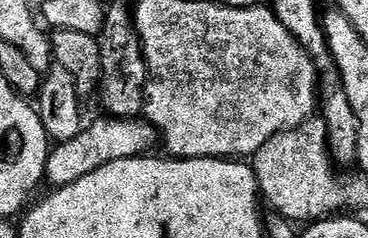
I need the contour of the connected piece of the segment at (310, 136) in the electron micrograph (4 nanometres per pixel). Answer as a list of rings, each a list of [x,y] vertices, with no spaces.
[[[320,114],[270,138],[270,142],[266,142],[266,146],[262,146],[262,150],[258,150],[254,157],[256,177],[263,197],[267,203],[269,200],[276,207],[275,211],[289,222],[297,222],[296,220],[315,222],[347,209],[344,207],[347,206],[348,200],[344,197],[343,186],[336,181],[332,162],[334,163],[334,152],[329,143],[328,123]]]

